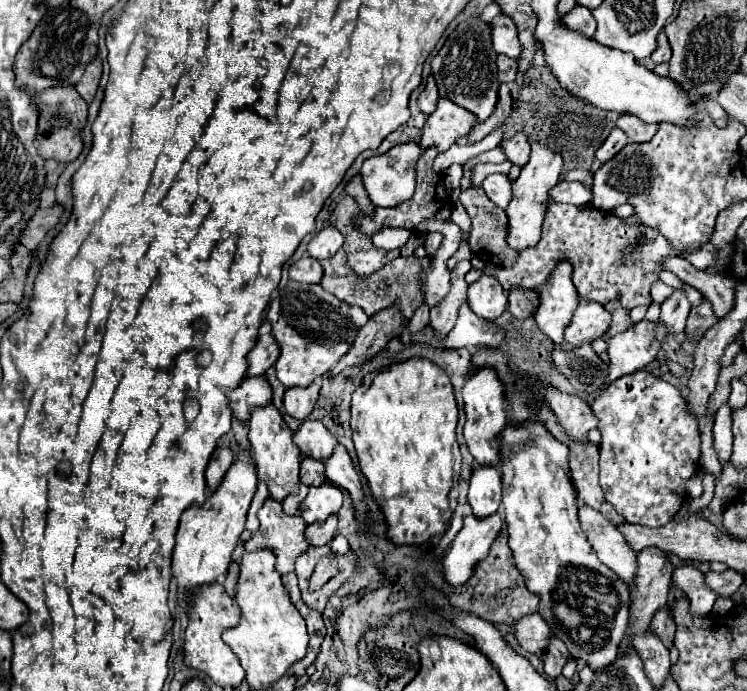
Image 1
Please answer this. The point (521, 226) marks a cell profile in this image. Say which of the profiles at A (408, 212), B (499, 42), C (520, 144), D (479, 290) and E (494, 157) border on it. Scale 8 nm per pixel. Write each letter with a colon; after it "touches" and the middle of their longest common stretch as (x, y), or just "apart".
A: apart
B: apart
C: touches (529, 155)
D: apart
E: apart

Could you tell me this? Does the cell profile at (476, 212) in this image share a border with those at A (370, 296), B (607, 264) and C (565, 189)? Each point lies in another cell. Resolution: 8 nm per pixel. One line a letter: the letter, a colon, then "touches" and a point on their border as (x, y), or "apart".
A: apart
B: touches (509, 266)
C: apart

